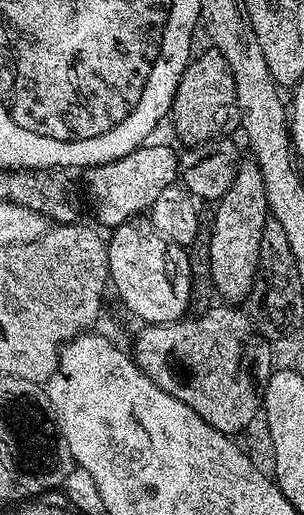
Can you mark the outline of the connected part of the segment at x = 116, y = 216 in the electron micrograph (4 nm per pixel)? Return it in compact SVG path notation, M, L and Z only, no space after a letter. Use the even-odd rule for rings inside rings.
M145 143L122 158L105 164L93 164L87 169L86 200L87 203L88 200L92 203L92 212L97 220L95 223L101 229L111 230L117 228L122 222L147 213L154 201L158 199L158 194L162 194L162 190L171 188L177 183L182 164L176 161L174 153L172 148L150 146Z

